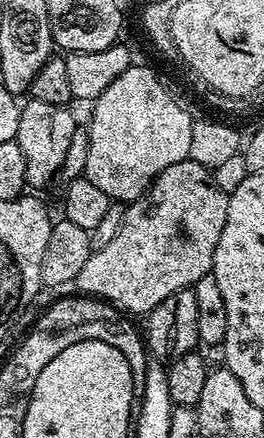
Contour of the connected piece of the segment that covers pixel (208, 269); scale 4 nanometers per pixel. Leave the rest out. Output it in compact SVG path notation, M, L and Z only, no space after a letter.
M190 159L167 166L167 170L158 174L152 188L124 209L115 238L89 255L83 270L79 270L76 287L81 287L78 289L84 295L116 305L122 313L148 314L152 308L159 306L159 302L163 302L163 298L171 298L179 290L192 288L199 278L212 273L215 246L219 246L219 234L223 234L223 222L227 222L228 205L228 195L217 185L210 169Z

